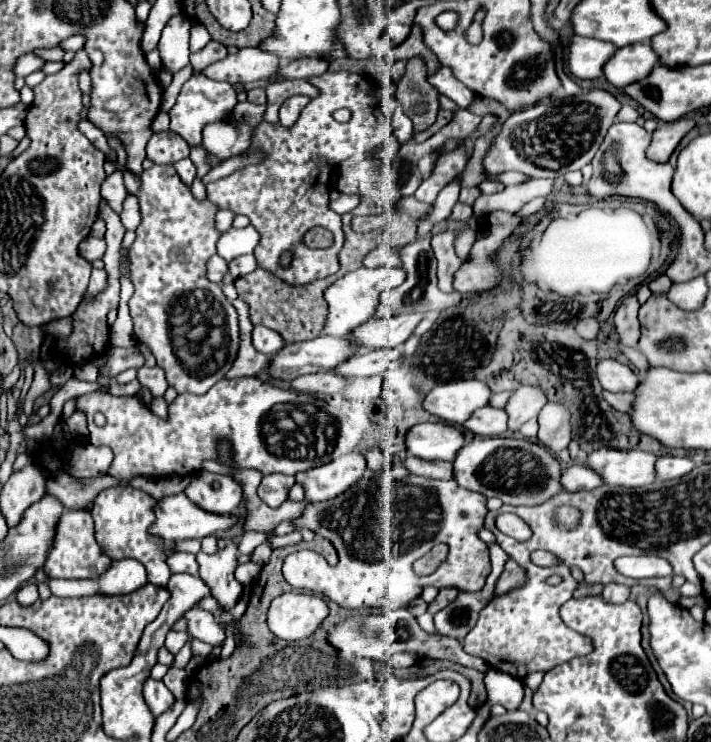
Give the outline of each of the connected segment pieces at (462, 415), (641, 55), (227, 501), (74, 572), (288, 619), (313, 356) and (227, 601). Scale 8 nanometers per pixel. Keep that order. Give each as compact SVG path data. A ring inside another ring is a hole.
M456 379L437 385L427 393L423 407L451 425L463 425L475 409L485 407L491 389L477 379Z
M635 43L621 47L613 59L605 65L605 77L615 87L623 89L625 85L637 83L645 77L649 77L649 71L653 71L659 65L659 55L653 53L651 45L647 43Z
M199 471L191 479L185 495L199 507L207 507L207 511L221 515L233 513L243 501L243 489L233 477L207 471Z
M87 509L63 511L57 521L53 545L43 563L45 575L49 575L51 579L93 579L93 577L99 577L101 573L105 573L105 569L109 569L109 565L111 565L111 559L101 553L101 547L97 545L93 533L95 533L93 519Z
M285 593L271 601L267 611L269 631L281 639L305 639L327 619L327 603L309 593Z
M321 335L313 341L285 345L271 361L269 375L283 381L293 381L305 373L333 371L337 365L357 353L357 345L343 337Z
M231 541L225 549L213 555L197 553L197 561L201 565L199 575L211 587L213 597L223 605L225 611L233 609L235 601L239 601L243 591L243 587L233 577L233 571L239 565L237 547L239 547L239 541Z

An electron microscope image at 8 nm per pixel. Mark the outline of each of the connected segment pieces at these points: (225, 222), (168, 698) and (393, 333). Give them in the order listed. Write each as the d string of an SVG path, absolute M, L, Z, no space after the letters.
M218 211L215 216L215 229L217 229L217 231L227 231L227 229L231 227L231 223L233 223L233 217L235 217L235 215L233 215L232 211Z
M151 677L145 679L145 683L143 683L143 697L145 697L145 701L151 707L155 717L161 715L163 711L167 711L173 705L173 701L175 701L171 691L165 687L165 683L163 681L155 681Z
M425 313L397 315L393 319L371 319L353 331L353 341L359 347L399 347L415 331L415 327L425 319Z

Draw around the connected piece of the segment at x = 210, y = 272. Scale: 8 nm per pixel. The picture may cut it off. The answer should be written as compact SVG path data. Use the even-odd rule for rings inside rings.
M213 255L207 261L207 279L213 281L213 283L221 283L225 273L227 273L227 261L221 259L219 255Z

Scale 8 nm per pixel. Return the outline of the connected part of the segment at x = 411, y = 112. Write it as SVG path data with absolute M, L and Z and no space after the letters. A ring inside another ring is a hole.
M409 59L403 79L397 83L405 93L405 113L413 121L413 131L425 131L435 123L439 111L439 91L427 83L427 69L421 59Z

